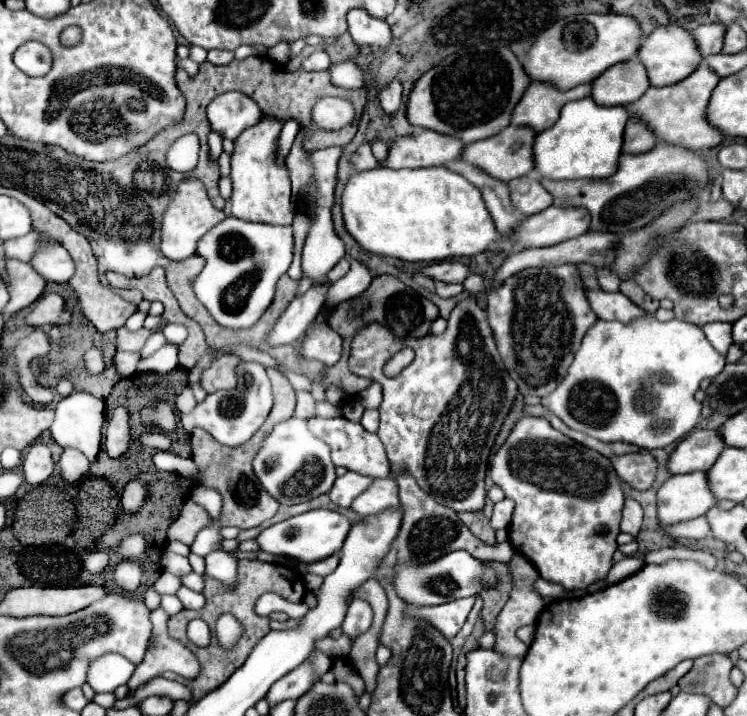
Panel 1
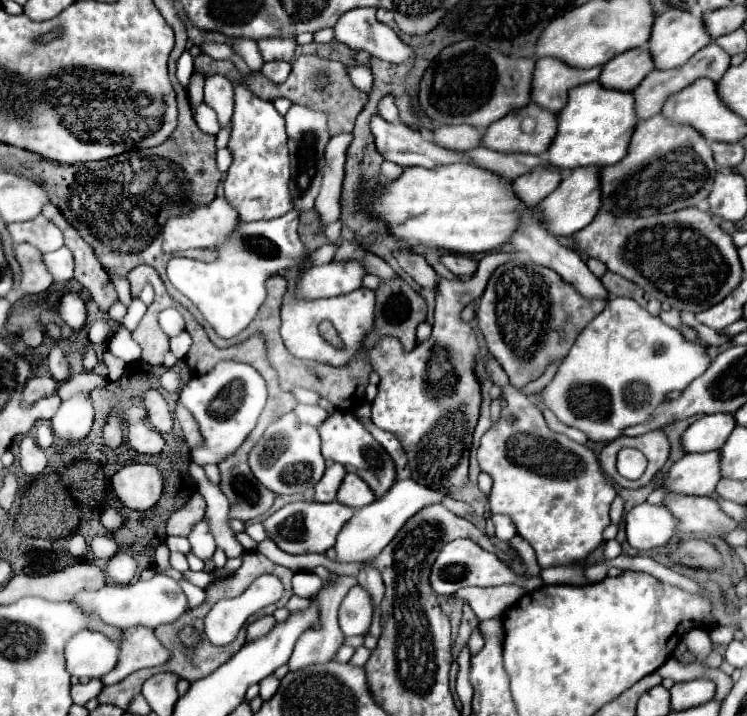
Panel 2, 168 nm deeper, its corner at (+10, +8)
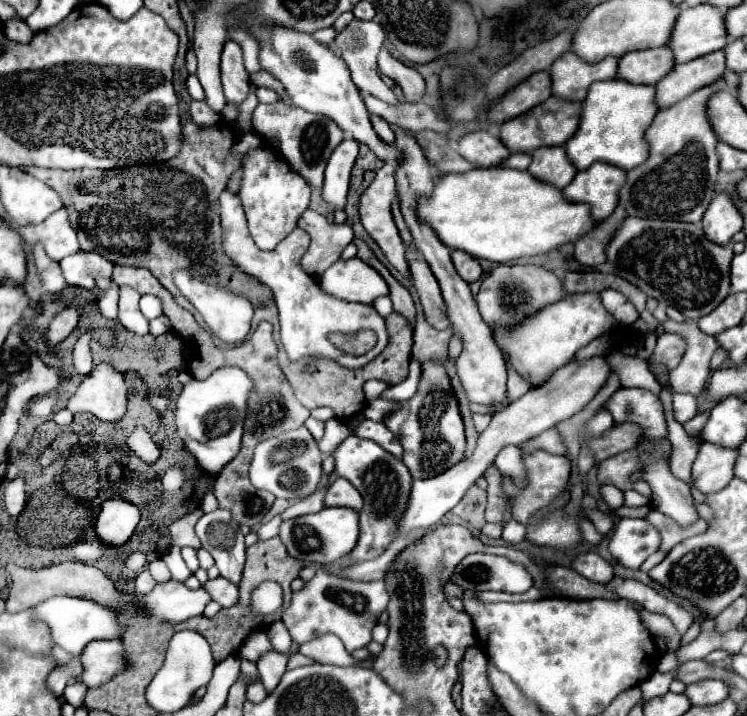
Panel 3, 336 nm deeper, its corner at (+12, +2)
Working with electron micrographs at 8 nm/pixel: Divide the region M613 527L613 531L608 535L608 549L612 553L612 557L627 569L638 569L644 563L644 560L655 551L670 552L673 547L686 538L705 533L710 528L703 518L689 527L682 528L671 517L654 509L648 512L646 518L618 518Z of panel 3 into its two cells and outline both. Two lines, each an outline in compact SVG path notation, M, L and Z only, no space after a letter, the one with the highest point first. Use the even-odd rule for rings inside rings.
M654 509L648 512L646 520L660 531L662 536L660 550L665 552L670 552L673 547L683 542L686 538L705 533L710 528L703 518L700 518L699 521L689 527L682 528L671 517L663 515Z
M618 518L613 527L608 549L627 569L638 569L649 555L660 550L660 531L646 518Z

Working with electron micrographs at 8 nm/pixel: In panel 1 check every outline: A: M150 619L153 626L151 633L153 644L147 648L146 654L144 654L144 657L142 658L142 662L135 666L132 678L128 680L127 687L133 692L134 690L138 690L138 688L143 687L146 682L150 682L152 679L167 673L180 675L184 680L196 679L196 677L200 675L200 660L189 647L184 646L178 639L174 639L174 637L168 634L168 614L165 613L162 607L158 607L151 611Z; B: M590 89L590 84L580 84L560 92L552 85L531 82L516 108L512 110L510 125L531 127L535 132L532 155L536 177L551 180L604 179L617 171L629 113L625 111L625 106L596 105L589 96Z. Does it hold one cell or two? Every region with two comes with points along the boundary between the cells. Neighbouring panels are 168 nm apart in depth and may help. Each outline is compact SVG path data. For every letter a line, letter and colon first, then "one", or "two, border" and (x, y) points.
A: one
B: two, border (588, 96), (566, 102), (561, 107), (553, 124), (535, 134)

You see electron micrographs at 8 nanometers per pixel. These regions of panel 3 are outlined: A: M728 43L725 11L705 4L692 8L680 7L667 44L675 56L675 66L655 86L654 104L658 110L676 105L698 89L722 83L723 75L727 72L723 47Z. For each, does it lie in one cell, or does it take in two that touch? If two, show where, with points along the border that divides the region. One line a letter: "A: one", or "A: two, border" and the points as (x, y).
A: two, border (722, 50), (707, 52), (702, 56), (675, 64)

